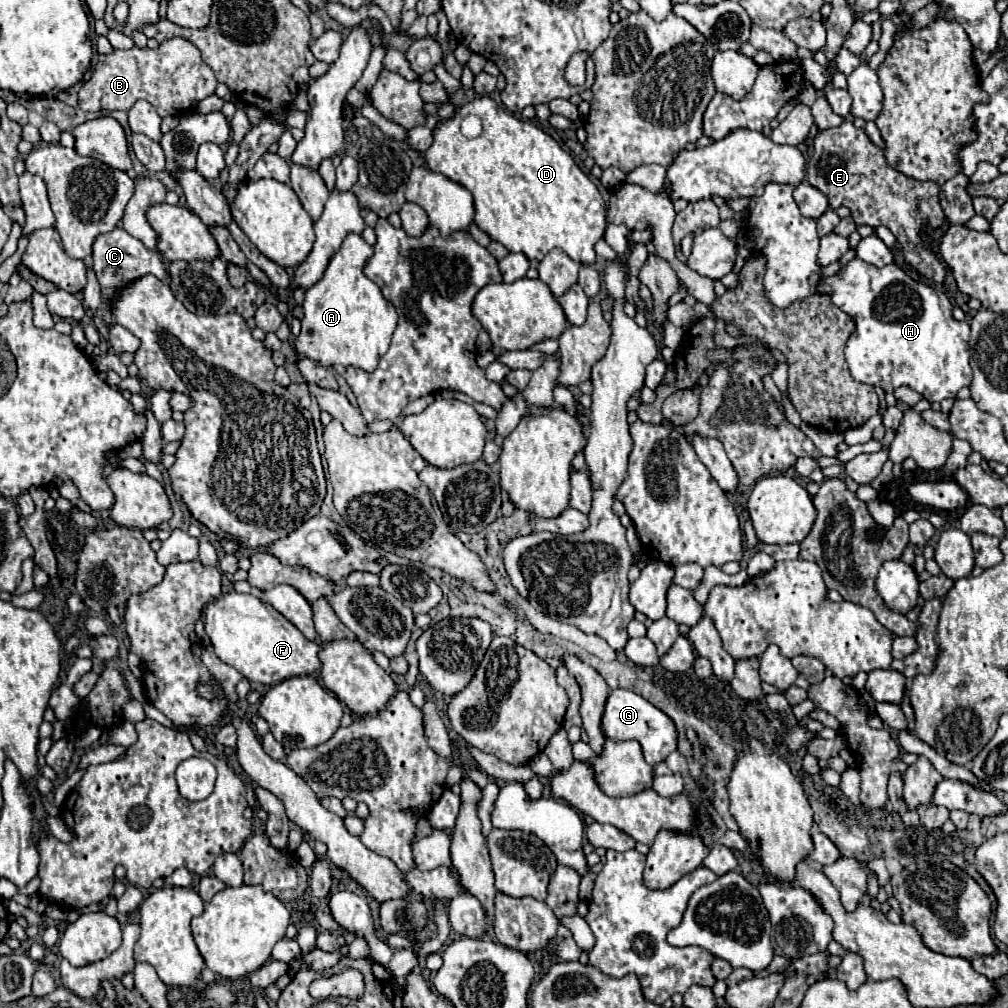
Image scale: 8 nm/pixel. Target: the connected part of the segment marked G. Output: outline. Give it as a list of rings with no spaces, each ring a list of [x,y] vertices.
[[[612,690],[606,702],[606,710],[602,716],[602,730],[610,740],[622,742],[622,740],[636,740],[642,746],[644,758],[650,766],[656,766],[658,762],[664,762],[670,752],[678,746],[678,734],[674,722],[656,706],[652,706],[648,700],[644,700],[640,694],[632,690]]]

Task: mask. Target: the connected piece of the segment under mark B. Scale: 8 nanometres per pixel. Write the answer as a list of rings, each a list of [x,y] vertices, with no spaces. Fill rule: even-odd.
[[[184,38],[162,42],[156,50],[138,48],[114,50],[114,54],[100,54],[92,76],[78,92],[78,106],[84,112],[124,110],[128,112],[136,100],[150,102],[156,112],[164,116],[184,116],[196,110],[198,102],[216,90],[216,76],[202,60],[198,48]]]

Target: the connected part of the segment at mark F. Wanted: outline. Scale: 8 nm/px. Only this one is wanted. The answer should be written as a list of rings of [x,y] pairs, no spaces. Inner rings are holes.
[[[238,592],[220,596],[206,606],[204,626],[218,658],[236,668],[250,682],[270,686],[292,676],[314,674],[322,668],[318,658],[322,646],[304,638],[304,634],[292,622],[256,596]]]

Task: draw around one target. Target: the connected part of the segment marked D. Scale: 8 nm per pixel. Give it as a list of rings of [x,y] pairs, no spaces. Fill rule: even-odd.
[[[490,96],[474,98],[472,102],[458,106],[454,116],[448,120],[438,120],[432,130],[434,142],[424,152],[426,166],[432,172],[442,172],[450,180],[468,188],[476,204],[476,226],[484,230],[492,240],[506,246],[508,252],[524,252],[532,262],[540,262],[550,248],[562,248],[572,260],[580,264],[594,264],[596,252],[594,244],[602,238],[606,228],[606,208],[596,184],[586,176],[572,156],[562,150],[562,146],[544,130],[532,122],[524,122],[504,108],[500,108]],[[476,114],[482,120],[482,134],[474,140],[460,132],[460,122],[464,116]]]

